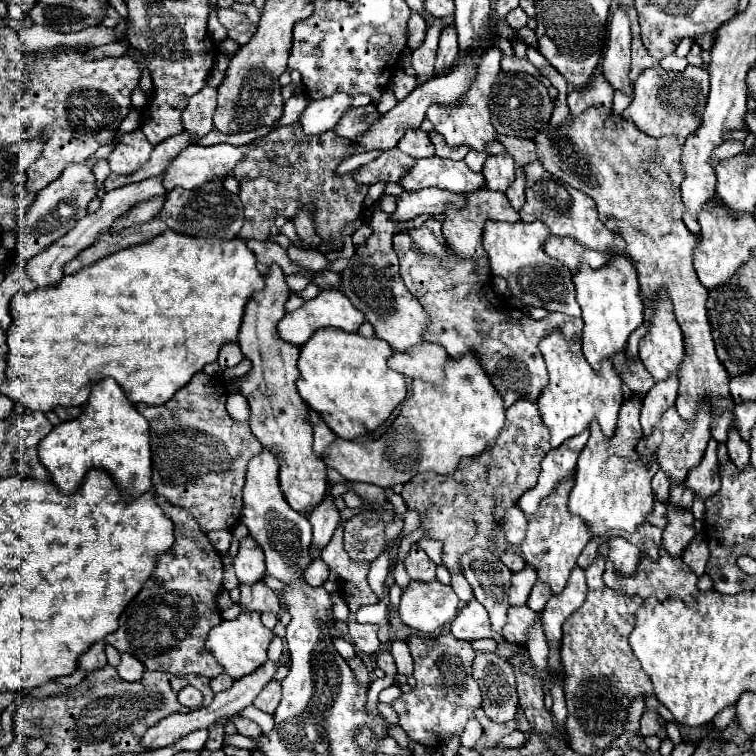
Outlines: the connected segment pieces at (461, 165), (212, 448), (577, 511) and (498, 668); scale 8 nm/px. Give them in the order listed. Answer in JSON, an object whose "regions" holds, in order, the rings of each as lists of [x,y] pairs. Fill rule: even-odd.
{"regions":[[[[440,157],[418,159],[414,169],[410,169],[400,183],[404,191],[436,187],[450,193],[472,193],[486,185],[482,173],[470,171],[464,161]]],[[[198,373],[168,403],[158,407],[138,405],[138,411],[150,423],[152,487],[156,495],[190,511],[204,533],[236,525],[242,513],[246,467],[252,457],[262,453],[262,445],[250,427],[234,425],[226,413],[226,391],[220,377]]],[[[636,395],[630,401],[624,401],[618,415],[616,435],[610,441],[602,437],[600,425],[594,421],[590,423],[590,439],[578,457],[574,487],[568,497],[568,509],[586,523],[592,539],[606,537],[612,529],[636,533],[638,527],[646,523],[646,517],[654,507],[650,481],[658,471],[658,465],[642,461],[642,457],[636,453],[636,445],[642,439],[642,427],[638,421],[640,407],[642,401]]],[[[478,651],[472,673],[482,691],[482,709],[486,711],[486,715],[496,723],[506,723],[514,719],[518,691],[512,665],[496,653]]]]}

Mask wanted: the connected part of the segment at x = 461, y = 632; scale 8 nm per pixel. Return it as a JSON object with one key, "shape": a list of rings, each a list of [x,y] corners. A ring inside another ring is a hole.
{"shape":[[[468,601],[456,615],[456,619],[450,625],[450,631],[456,639],[462,641],[474,641],[474,639],[484,639],[492,637],[490,621],[486,609],[476,601]]]}

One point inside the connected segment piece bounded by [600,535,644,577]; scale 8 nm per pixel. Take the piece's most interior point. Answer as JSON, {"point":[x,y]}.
{"point":[626,556]}

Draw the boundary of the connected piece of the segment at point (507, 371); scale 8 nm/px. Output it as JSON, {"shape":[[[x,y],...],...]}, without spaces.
{"shape":[[[408,233],[394,235],[394,251],[400,259],[404,285],[422,303],[430,317],[426,341],[442,345],[452,359],[460,359],[464,353],[476,353],[506,409],[518,399],[538,401],[542,389],[548,385],[548,371],[538,343],[554,329],[560,329],[568,343],[580,341],[584,321],[562,313],[550,313],[536,321],[520,309],[508,309],[508,303],[496,297],[490,285],[492,275],[488,261],[458,261],[450,249],[448,261],[436,261],[434,257],[418,253]]]}

